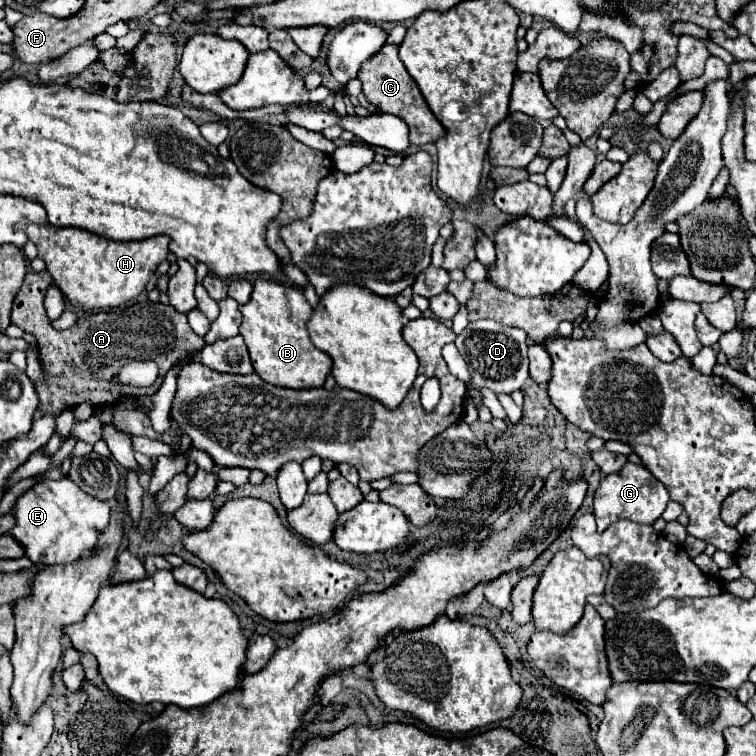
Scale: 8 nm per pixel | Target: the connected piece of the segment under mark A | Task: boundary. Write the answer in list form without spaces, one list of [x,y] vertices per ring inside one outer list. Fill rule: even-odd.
[[[46,271],[28,273],[12,305],[12,323],[22,327],[24,331],[34,333],[34,337],[38,339],[40,363],[46,373],[44,383],[36,385],[42,413],[46,411],[62,413],[64,407],[74,407],[80,405],[82,401],[92,401],[94,407],[102,407],[102,405],[114,405],[128,395],[132,397],[152,395],[164,381],[164,375],[170,371],[170,367],[184,361],[186,357],[192,359],[206,345],[202,337],[190,331],[186,313],[176,311],[172,305],[152,301],[138,301],[114,311],[82,313],[78,317],[78,325],[64,331],[56,331],[44,309],[46,283],[50,283],[50,275]],[[146,359],[152,359],[156,365],[160,365],[160,373],[154,385],[130,387],[122,383],[112,383],[122,365]]]

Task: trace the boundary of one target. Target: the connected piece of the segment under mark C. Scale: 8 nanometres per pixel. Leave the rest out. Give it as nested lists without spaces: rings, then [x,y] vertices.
[[[386,43],[384,51],[380,51],[374,59],[370,59],[370,61],[366,61],[362,65],[362,71],[358,73],[358,77],[362,81],[364,95],[368,97],[370,103],[374,103],[382,113],[398,115],[400,119],[404,119],[408,123],[408,127],[410,127],[410,143],[412,145],[426,145],[426,143],[438,141],[440,137],[446,135],[444,125],[430,111],[430,107],[424,101],[418,85],[414,83],[414,79],[406,71],[404,63],[400,61],[398,47]]]

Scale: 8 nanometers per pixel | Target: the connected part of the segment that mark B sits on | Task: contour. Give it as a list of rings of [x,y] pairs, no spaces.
[[[258,277],[250,301],[238,309],[244,315],[240,335],[250,351],[254,371],[266,379],[266,383],[290,389],[312,389],[324,385],[332,369],[332,359],[310,341],[306,323],[314,309],[306,301],[304,293],[268,277]]]

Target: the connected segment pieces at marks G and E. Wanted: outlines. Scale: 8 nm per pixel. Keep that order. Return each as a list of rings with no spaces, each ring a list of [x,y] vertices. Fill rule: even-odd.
[[[626,463],[618,473],[606,475],[594,493],[594,515],[596,515],[598,531],[602,533],[618,519],[630,519],[634,523],[652,525],[664,513],[668,499],[670,497],[666,487],[644,465]]]
[[[58,479],[46,483],[36,483],[22,497],[18,497],[16,507],[16,525],[10,535],[14,535],[26,549],[26,557],[32,563],[56,565],[56,563],[72,563],[82,555],[90,553],[100,533],[110,523],[110,505],[92,495],[86,495],[72,479]]]

